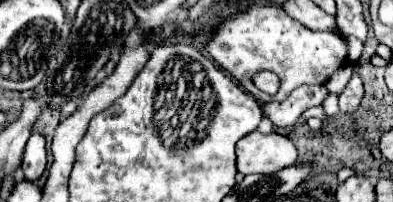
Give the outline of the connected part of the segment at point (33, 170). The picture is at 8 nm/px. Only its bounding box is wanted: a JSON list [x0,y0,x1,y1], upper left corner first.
[22,133,46,181]

